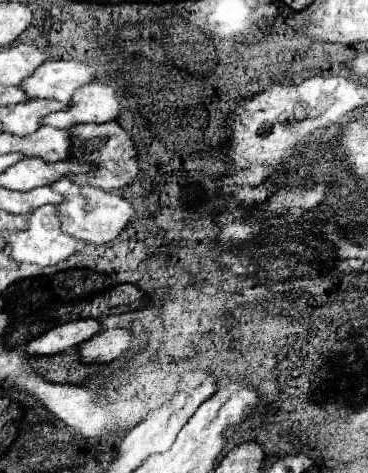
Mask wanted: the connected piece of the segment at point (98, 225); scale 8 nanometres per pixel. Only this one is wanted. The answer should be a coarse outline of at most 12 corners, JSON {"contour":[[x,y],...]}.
{"contour":[[66,177],[50,187],[62,231],[102,245],[136,213],[118,193]]}

